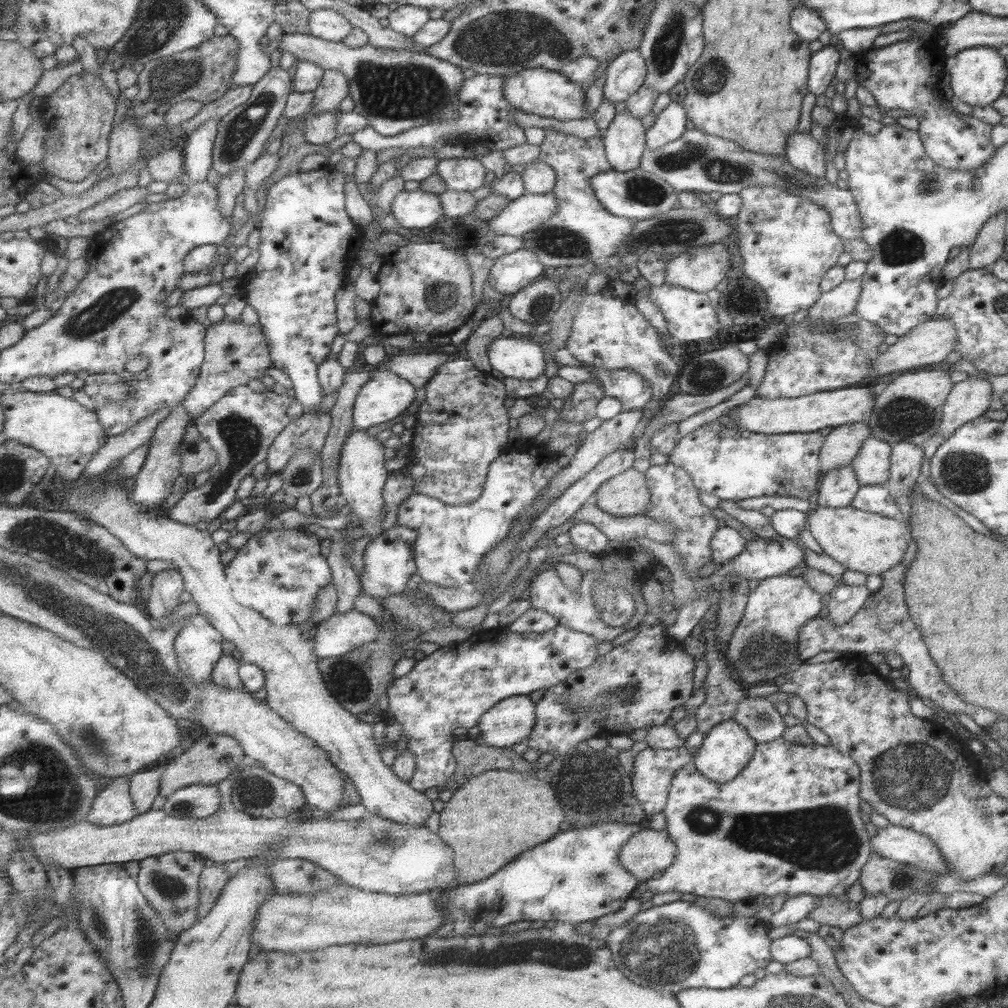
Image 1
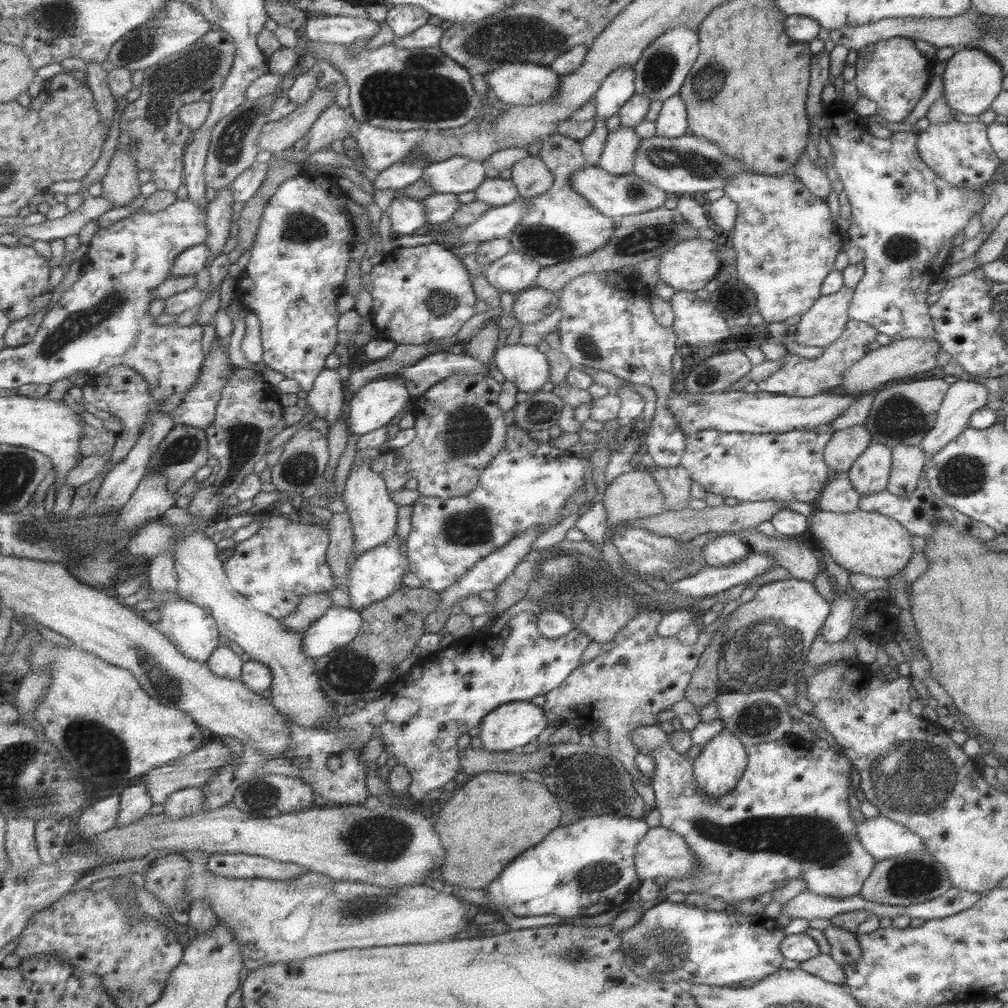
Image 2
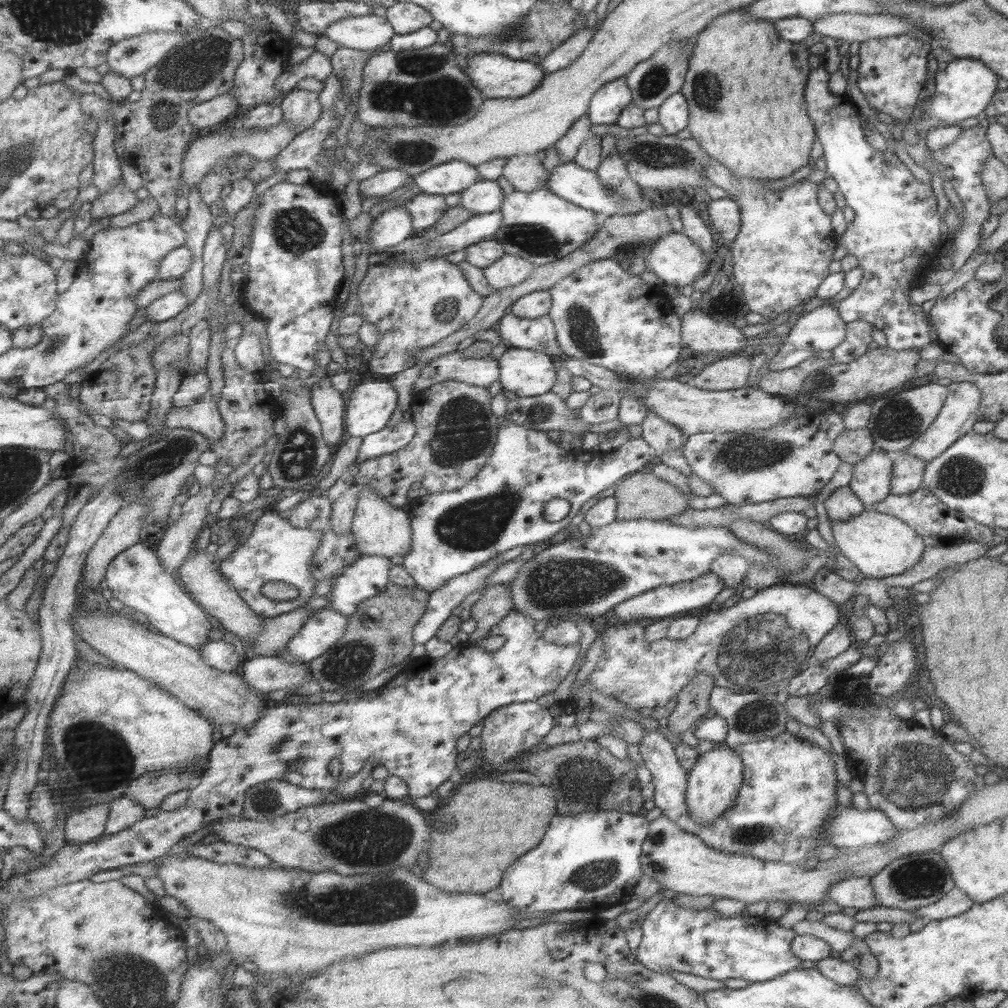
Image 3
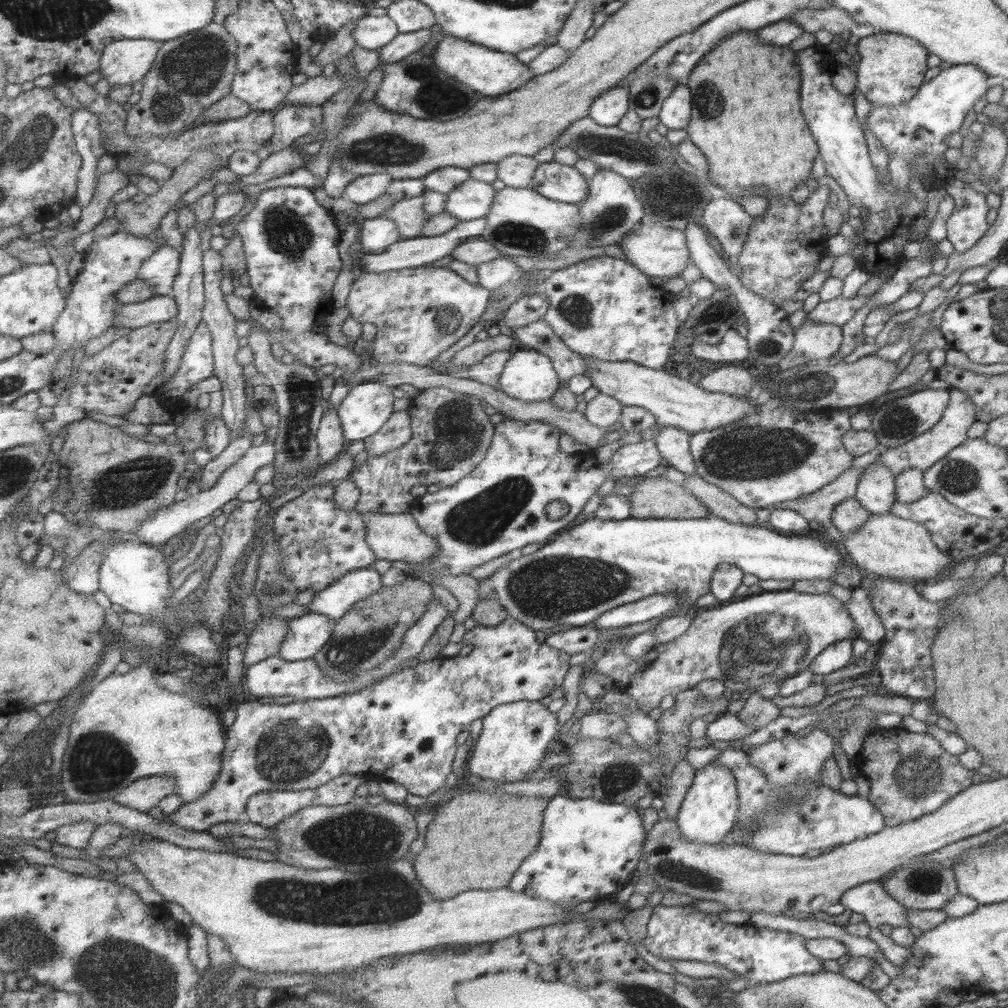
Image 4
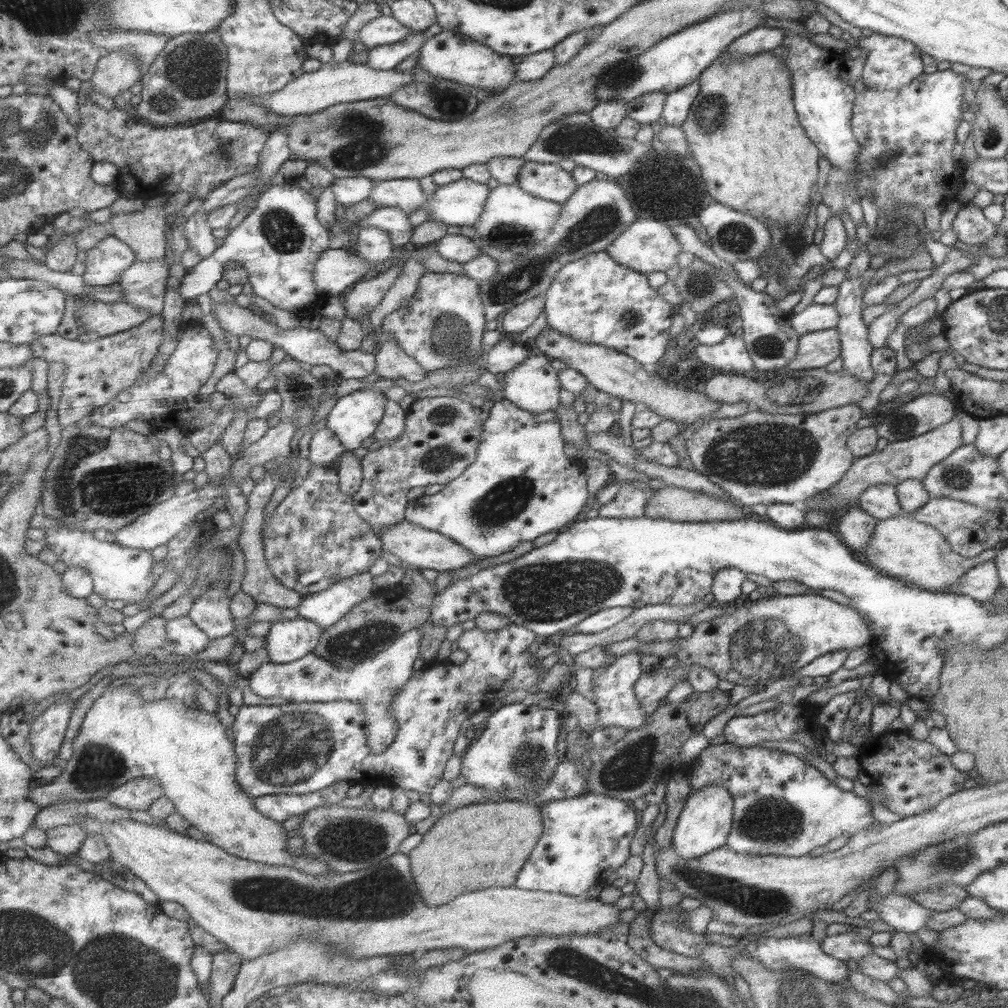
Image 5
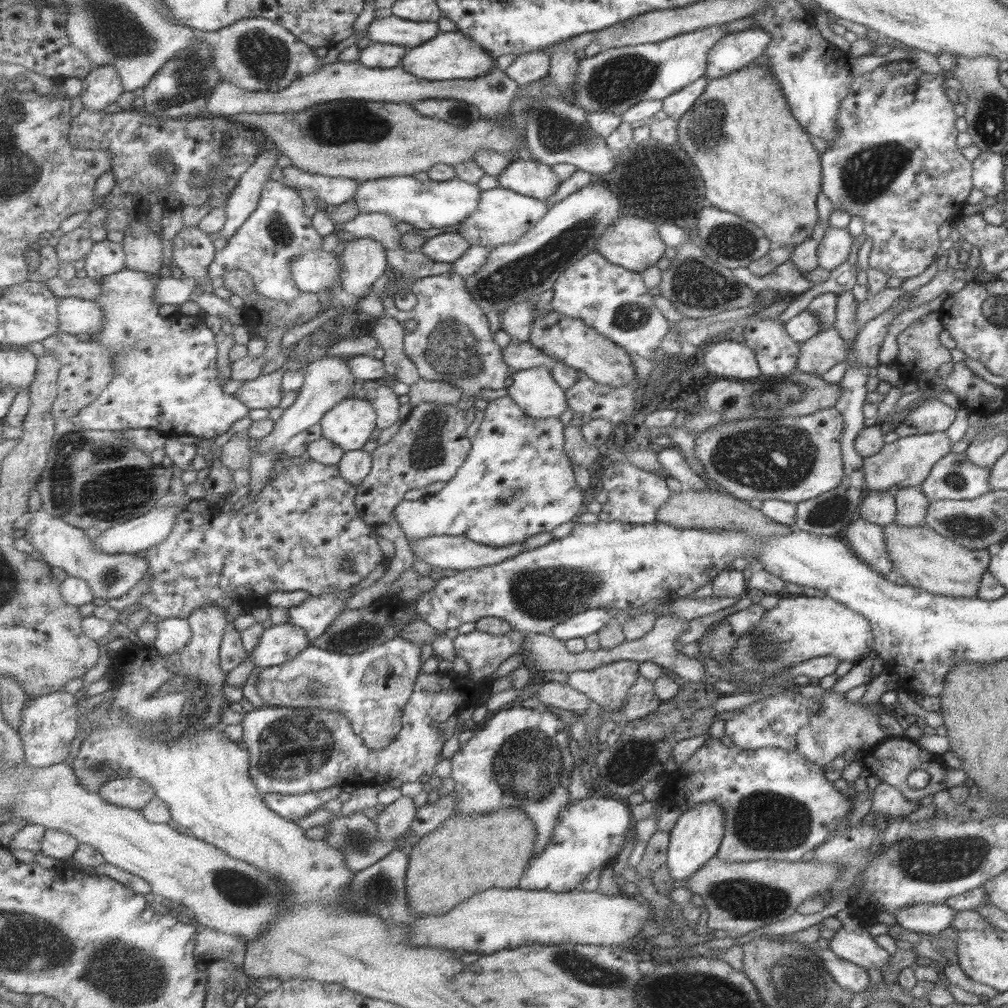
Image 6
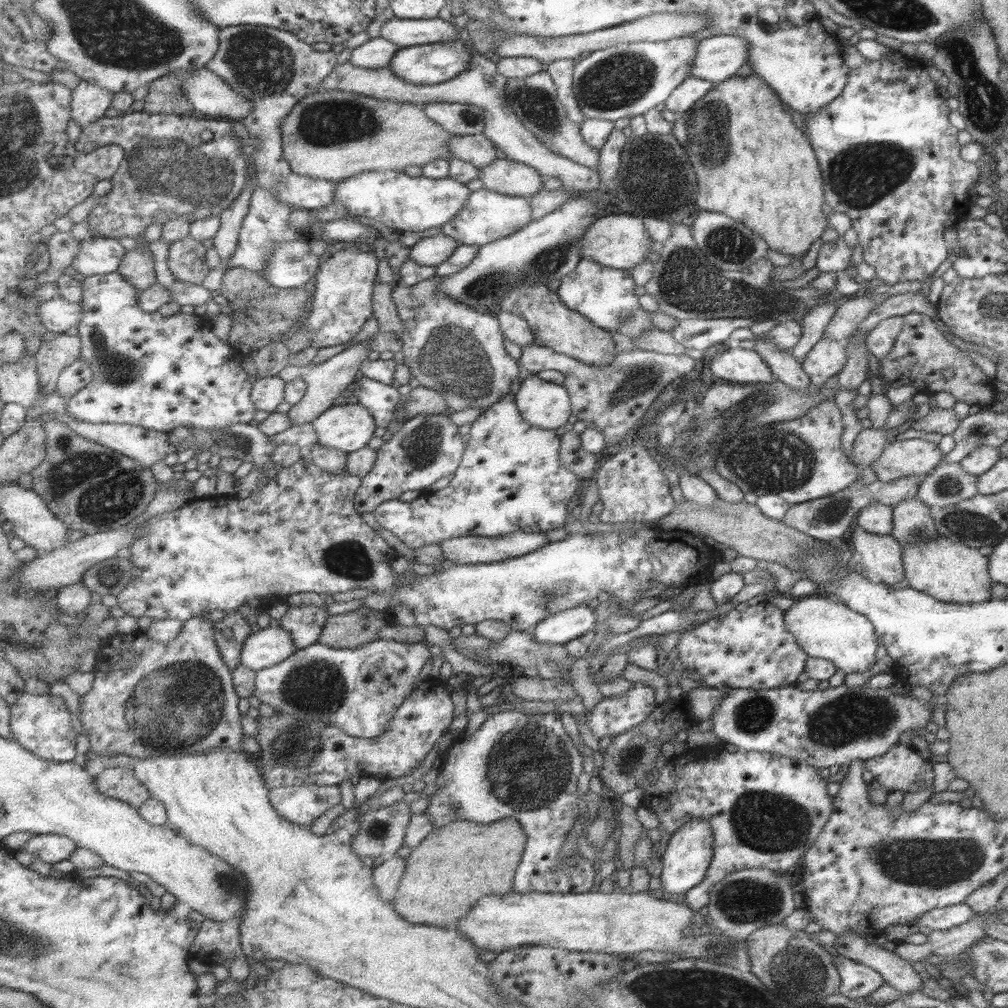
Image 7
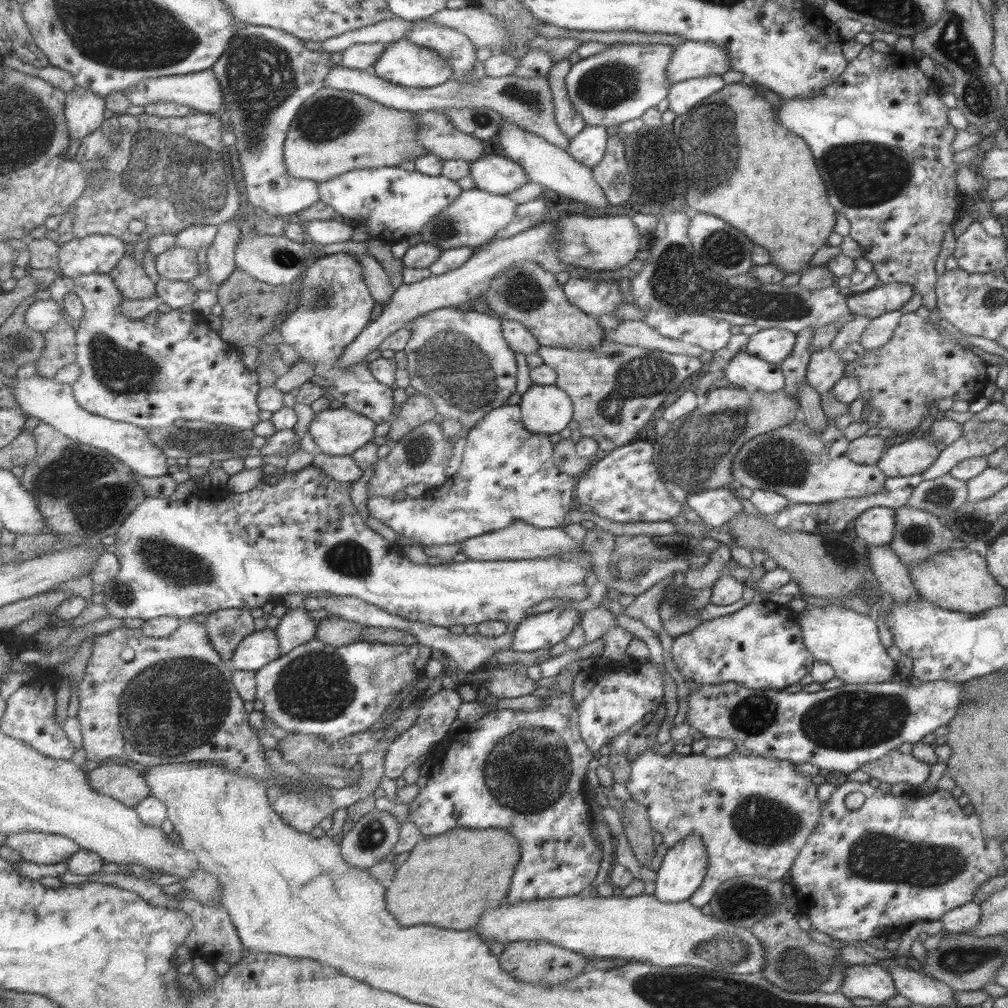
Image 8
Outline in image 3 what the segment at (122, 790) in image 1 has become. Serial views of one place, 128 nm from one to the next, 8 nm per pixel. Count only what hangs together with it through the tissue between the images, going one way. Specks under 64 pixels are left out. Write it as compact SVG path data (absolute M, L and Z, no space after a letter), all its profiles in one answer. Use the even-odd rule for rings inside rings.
M111 802L97 803L81 812L70 814L65 822L65 840L70 844L87 844L105 834Z

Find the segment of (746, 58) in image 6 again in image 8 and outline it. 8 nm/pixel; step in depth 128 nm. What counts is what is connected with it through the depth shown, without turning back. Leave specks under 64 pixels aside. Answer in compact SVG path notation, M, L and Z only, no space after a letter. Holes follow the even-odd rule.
M689 40L675 46L665 69L665 82L672 85L689 78L721 76L728 70L729 56L719 44Z

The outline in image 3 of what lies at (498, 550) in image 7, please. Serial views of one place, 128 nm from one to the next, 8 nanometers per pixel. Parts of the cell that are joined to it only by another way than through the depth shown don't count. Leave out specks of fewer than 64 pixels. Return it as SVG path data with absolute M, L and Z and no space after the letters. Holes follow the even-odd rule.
M374 489L358 490L357 510L354 518L352 532L359 545L359 551L371 556L402 556L413 550L413 525L411 514L383 500Z

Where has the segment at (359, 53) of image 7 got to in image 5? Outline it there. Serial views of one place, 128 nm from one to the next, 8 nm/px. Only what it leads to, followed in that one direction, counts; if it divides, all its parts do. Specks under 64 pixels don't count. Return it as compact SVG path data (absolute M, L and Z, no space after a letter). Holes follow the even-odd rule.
M415 31L401 42L370 48L368 65L378 71L397 68L405 58L419 52L427 43L427 39L429 38L425 37L423 31Z

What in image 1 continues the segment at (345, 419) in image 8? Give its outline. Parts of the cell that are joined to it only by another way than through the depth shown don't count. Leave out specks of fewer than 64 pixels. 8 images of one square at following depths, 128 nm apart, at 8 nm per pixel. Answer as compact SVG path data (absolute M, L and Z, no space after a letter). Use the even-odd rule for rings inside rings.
M377 368L357 396L354 425L367 430L371 426L396 420L415 402L416 388L401 375L387 368Z

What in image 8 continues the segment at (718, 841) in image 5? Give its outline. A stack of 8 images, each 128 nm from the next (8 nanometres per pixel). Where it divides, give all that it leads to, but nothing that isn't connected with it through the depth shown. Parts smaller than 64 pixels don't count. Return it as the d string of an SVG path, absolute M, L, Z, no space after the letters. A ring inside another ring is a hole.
M687 834L677 844L666 850L660 866L656 871L653 896L659 902L681 902L687 900L691 894L697 892L707 868L707 852L697 834Z

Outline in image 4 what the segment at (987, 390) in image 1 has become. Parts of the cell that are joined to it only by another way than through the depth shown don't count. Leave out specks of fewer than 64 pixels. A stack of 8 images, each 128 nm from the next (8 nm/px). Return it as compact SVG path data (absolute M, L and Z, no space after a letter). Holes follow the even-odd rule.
M949 387L947 406L945 406L941 418L923 434L899 446L883 448L876 460L881 466L889 468L889 470L893 472L894 477L897 476L899 472L907 470L907 468L917 468L917 470L925 472L925 470L932 464L935 464L937 460L941 460L949 450L953 450L955 446L959 446L959 444L967 438L967 429L975 421L975 406L973 406L973 402L967 398L967 394L961 392L959 388Z

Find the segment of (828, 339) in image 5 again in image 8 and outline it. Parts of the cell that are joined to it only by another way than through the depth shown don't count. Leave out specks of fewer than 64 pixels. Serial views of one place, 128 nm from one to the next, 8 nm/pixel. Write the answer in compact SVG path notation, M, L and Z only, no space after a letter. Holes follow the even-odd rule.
M829 348L813 352L805 370L806 382L817 394L829 392L834 382L844 376L845 365L847 362Z

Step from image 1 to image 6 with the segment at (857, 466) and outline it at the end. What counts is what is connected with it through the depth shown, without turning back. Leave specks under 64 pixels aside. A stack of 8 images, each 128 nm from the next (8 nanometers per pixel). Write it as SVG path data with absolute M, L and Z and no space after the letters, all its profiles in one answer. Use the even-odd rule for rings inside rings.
M871 491L861 500L859 507L860 518L882 527L894 522L895 513L894 496L888 491Z

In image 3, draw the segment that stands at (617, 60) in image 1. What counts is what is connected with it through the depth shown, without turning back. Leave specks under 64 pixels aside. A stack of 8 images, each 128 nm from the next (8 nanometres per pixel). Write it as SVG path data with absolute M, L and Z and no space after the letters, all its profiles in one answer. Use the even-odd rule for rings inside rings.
M625 76L615 78L611 82L605 82L595 93L589 102L589 120L593 124L614 124L619 113L629 102L631 92L627 88Z

